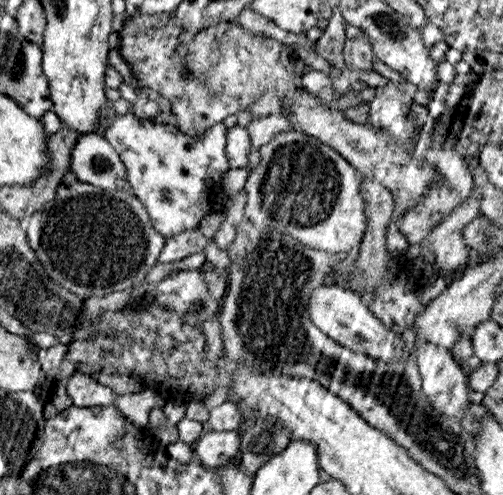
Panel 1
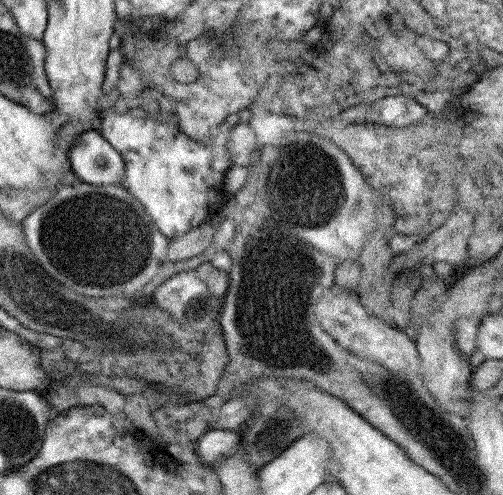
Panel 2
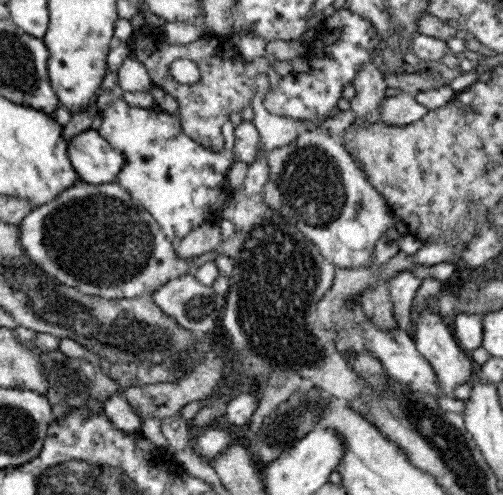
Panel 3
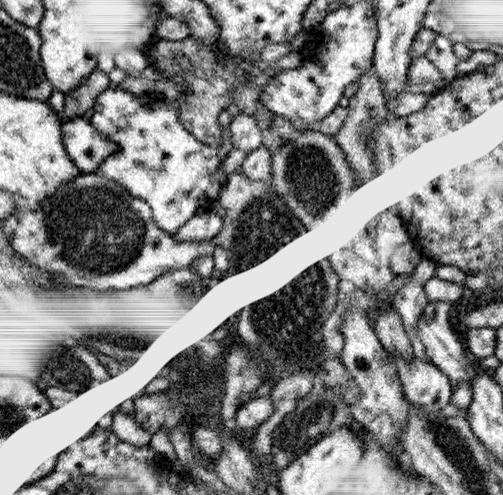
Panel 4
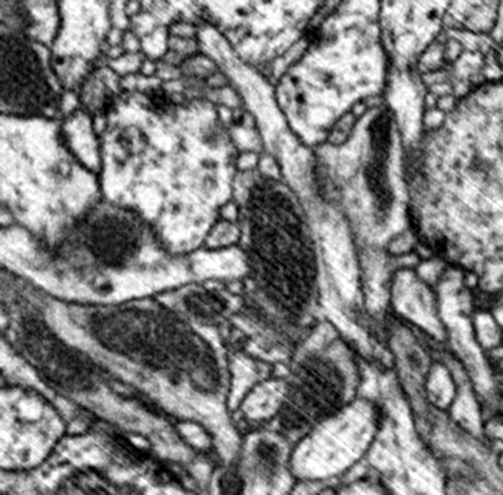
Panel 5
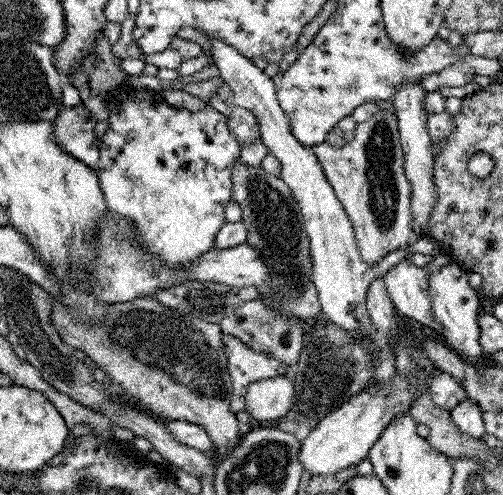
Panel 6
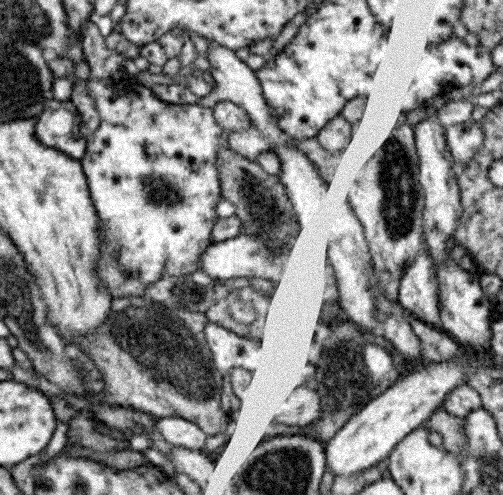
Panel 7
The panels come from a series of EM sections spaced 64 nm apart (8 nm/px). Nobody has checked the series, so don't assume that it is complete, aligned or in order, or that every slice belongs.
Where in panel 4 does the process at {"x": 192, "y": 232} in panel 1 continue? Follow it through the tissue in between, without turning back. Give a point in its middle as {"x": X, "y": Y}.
{"x": 202, "y": 226}

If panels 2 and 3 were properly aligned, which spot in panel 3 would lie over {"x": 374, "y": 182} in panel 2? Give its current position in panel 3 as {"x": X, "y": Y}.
{"x": 374, "y": 182}

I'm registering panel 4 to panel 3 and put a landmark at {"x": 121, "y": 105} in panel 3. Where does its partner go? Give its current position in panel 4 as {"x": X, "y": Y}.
{"x": 114, "y": 95}

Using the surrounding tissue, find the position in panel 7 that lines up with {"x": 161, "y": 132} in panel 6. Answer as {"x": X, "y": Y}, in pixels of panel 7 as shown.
{"x": 145, "y": 125}

